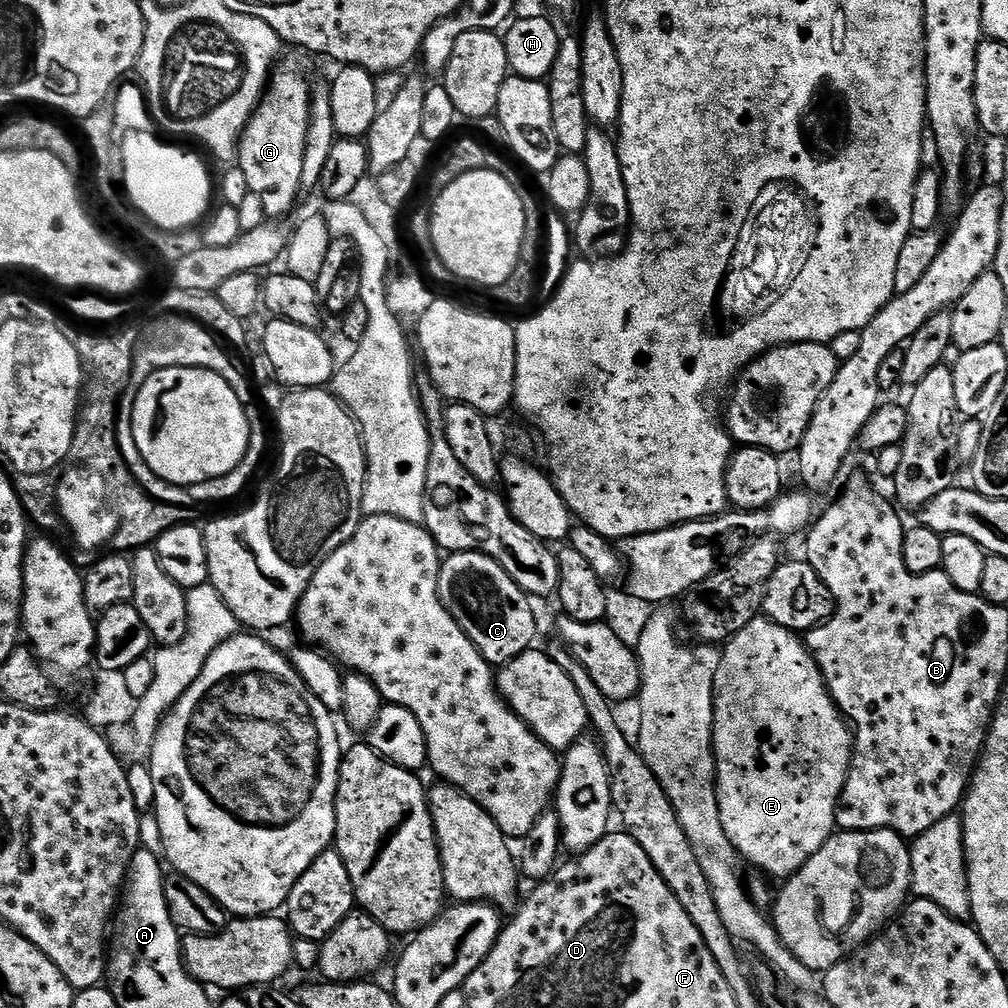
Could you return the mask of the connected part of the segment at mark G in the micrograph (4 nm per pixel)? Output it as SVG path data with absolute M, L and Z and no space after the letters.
M300 72L276 74L271 77L270 87L263 93L258 111L253 113L238 144L238 164L246 174L248 191L262 198L264 214L268 218L282 218L278 216L286 215L300 192L300 183L304 180L304 163L308 160L308 127L312 124L312 88L307 78Z

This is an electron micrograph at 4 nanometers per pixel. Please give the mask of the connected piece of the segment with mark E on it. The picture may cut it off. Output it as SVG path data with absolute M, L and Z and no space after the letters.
M757 618L731 637L726 647L716 690L712 740L721 821L745 861L748 859L774 876L788 878L837 831L838 809L854 763L854 732L833 700L816 657L790 629Z

